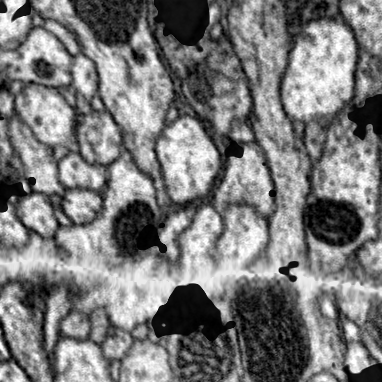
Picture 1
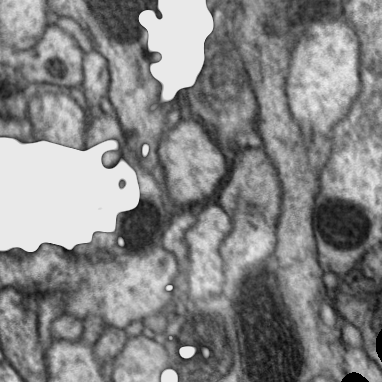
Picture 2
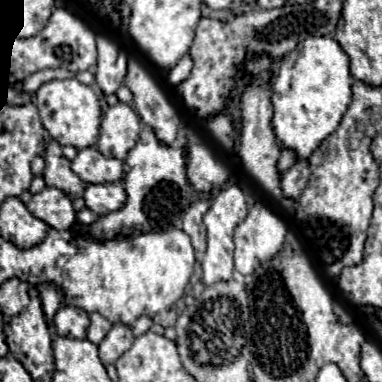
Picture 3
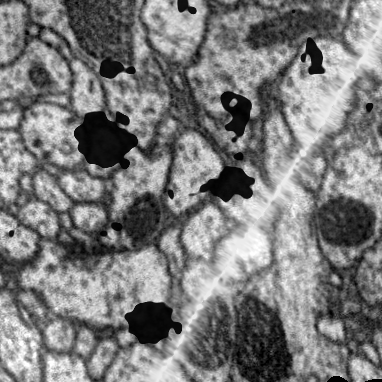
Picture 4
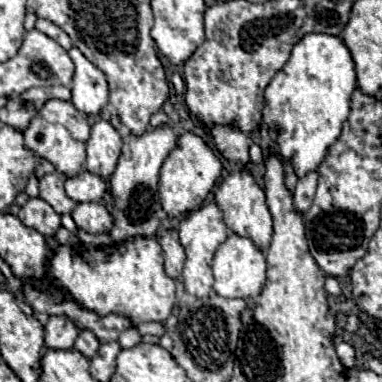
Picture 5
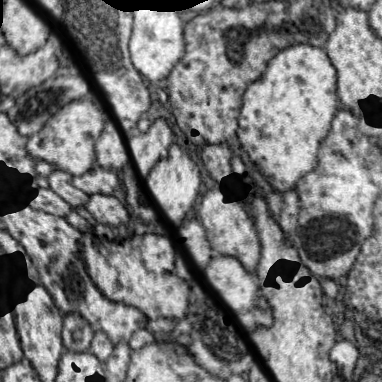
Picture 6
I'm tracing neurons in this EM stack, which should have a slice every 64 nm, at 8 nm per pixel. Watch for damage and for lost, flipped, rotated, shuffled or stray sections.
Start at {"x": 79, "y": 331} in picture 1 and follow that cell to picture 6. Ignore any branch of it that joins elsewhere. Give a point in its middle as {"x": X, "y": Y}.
{"x": 77, "y": 334}

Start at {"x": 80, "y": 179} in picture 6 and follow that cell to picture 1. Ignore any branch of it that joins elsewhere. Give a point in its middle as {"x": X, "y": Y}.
{"x": 76, "y": 172}

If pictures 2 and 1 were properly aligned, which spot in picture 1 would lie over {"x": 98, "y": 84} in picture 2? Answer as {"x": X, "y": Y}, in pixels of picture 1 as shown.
{"x": 88, "y": 85}

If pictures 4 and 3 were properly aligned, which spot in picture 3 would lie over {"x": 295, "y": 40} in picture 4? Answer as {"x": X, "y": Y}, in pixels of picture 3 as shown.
{"x": 284, "y": 43}

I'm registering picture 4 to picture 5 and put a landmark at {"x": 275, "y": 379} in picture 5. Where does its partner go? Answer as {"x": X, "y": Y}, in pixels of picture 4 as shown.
{"x": 275, "y": 374}

